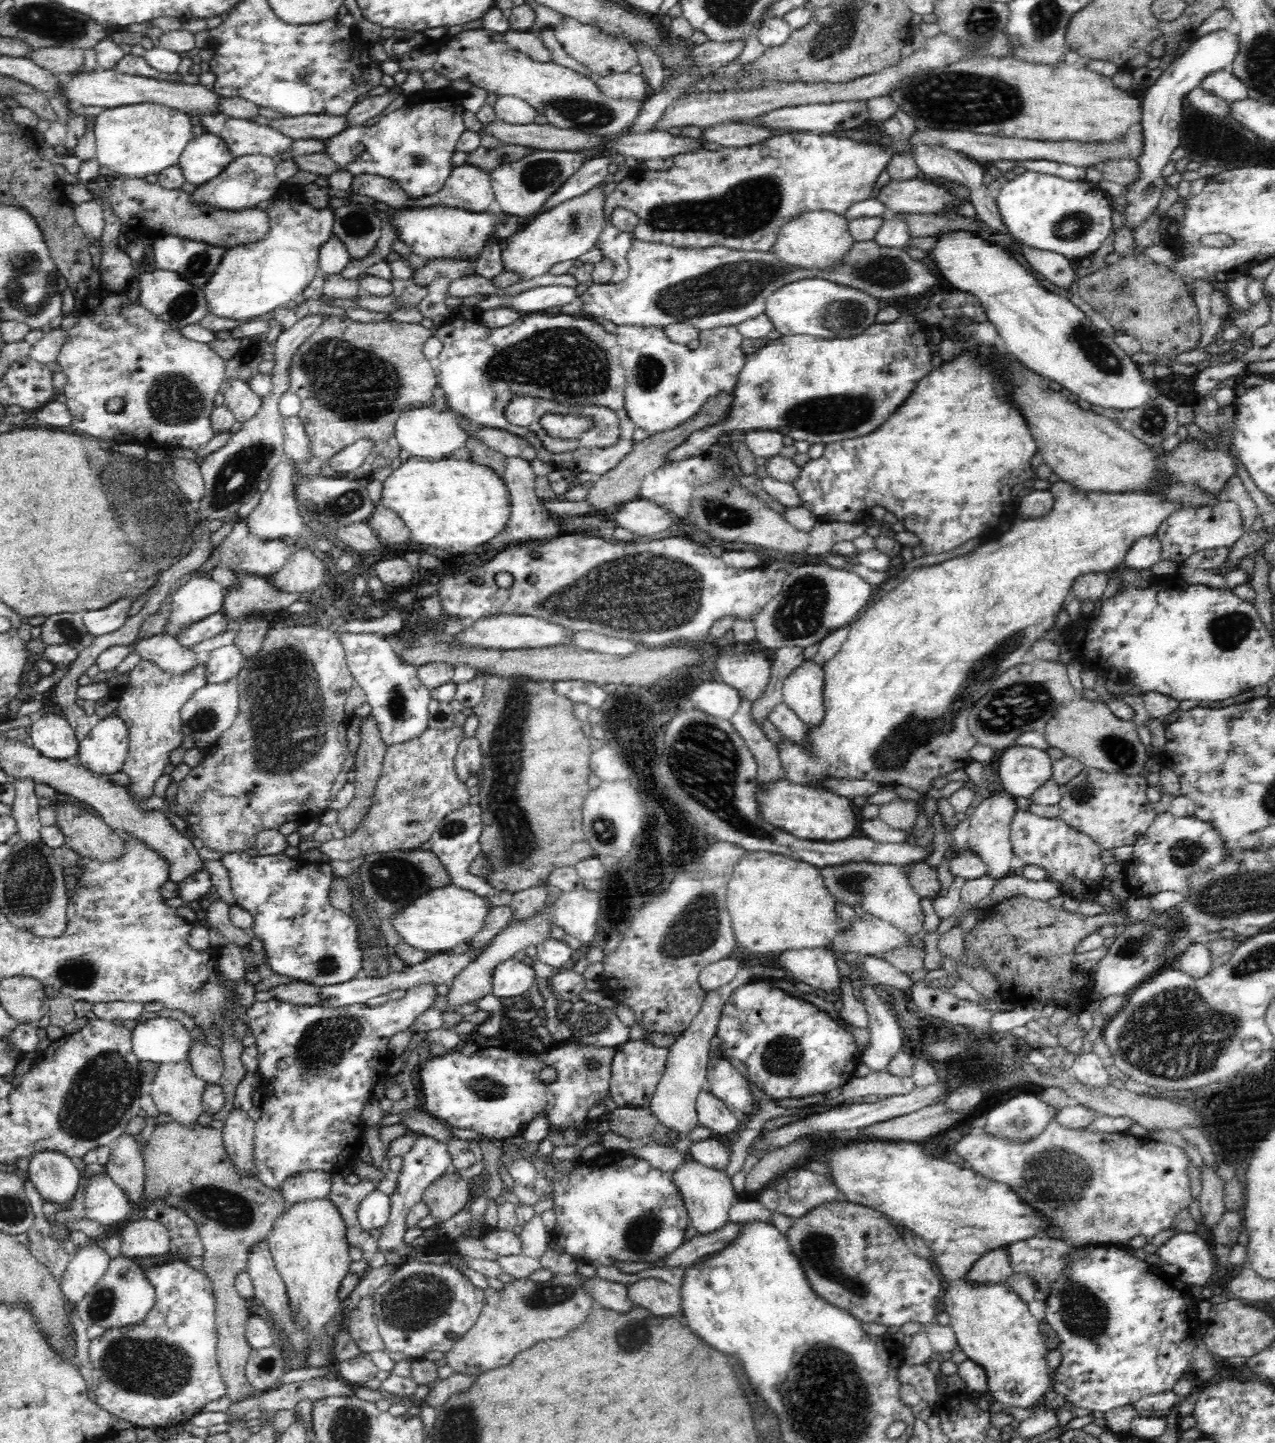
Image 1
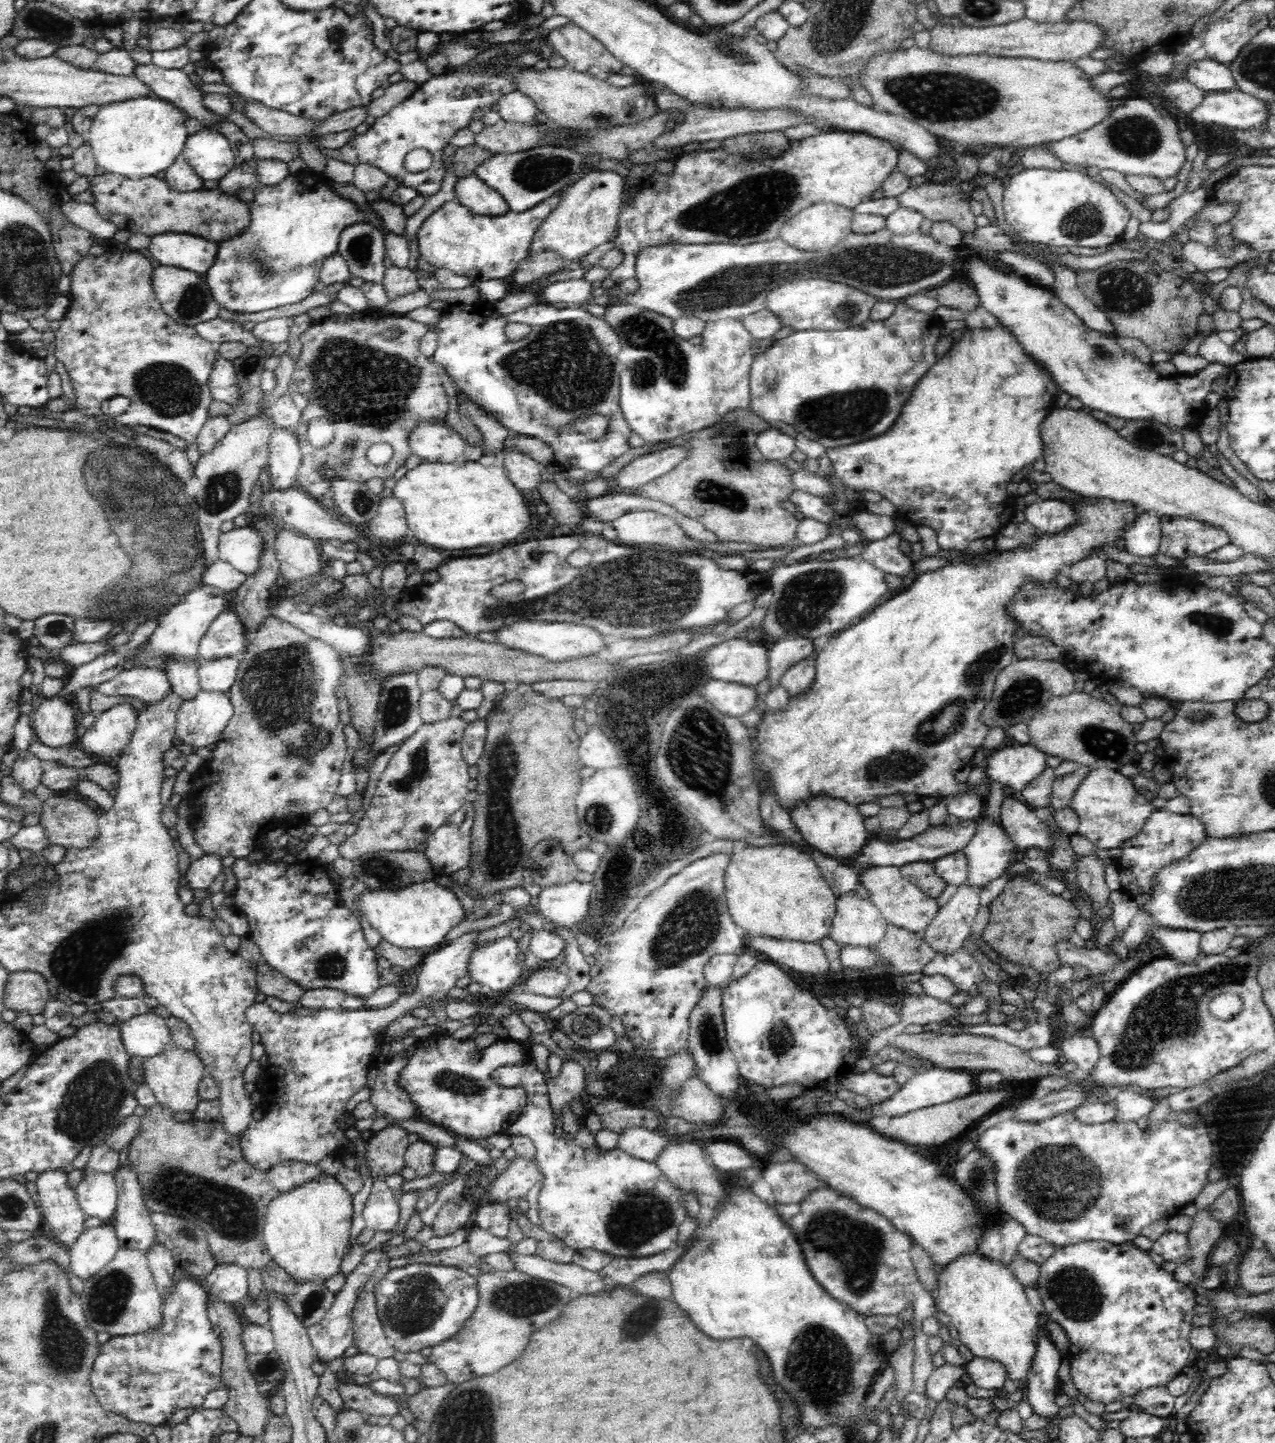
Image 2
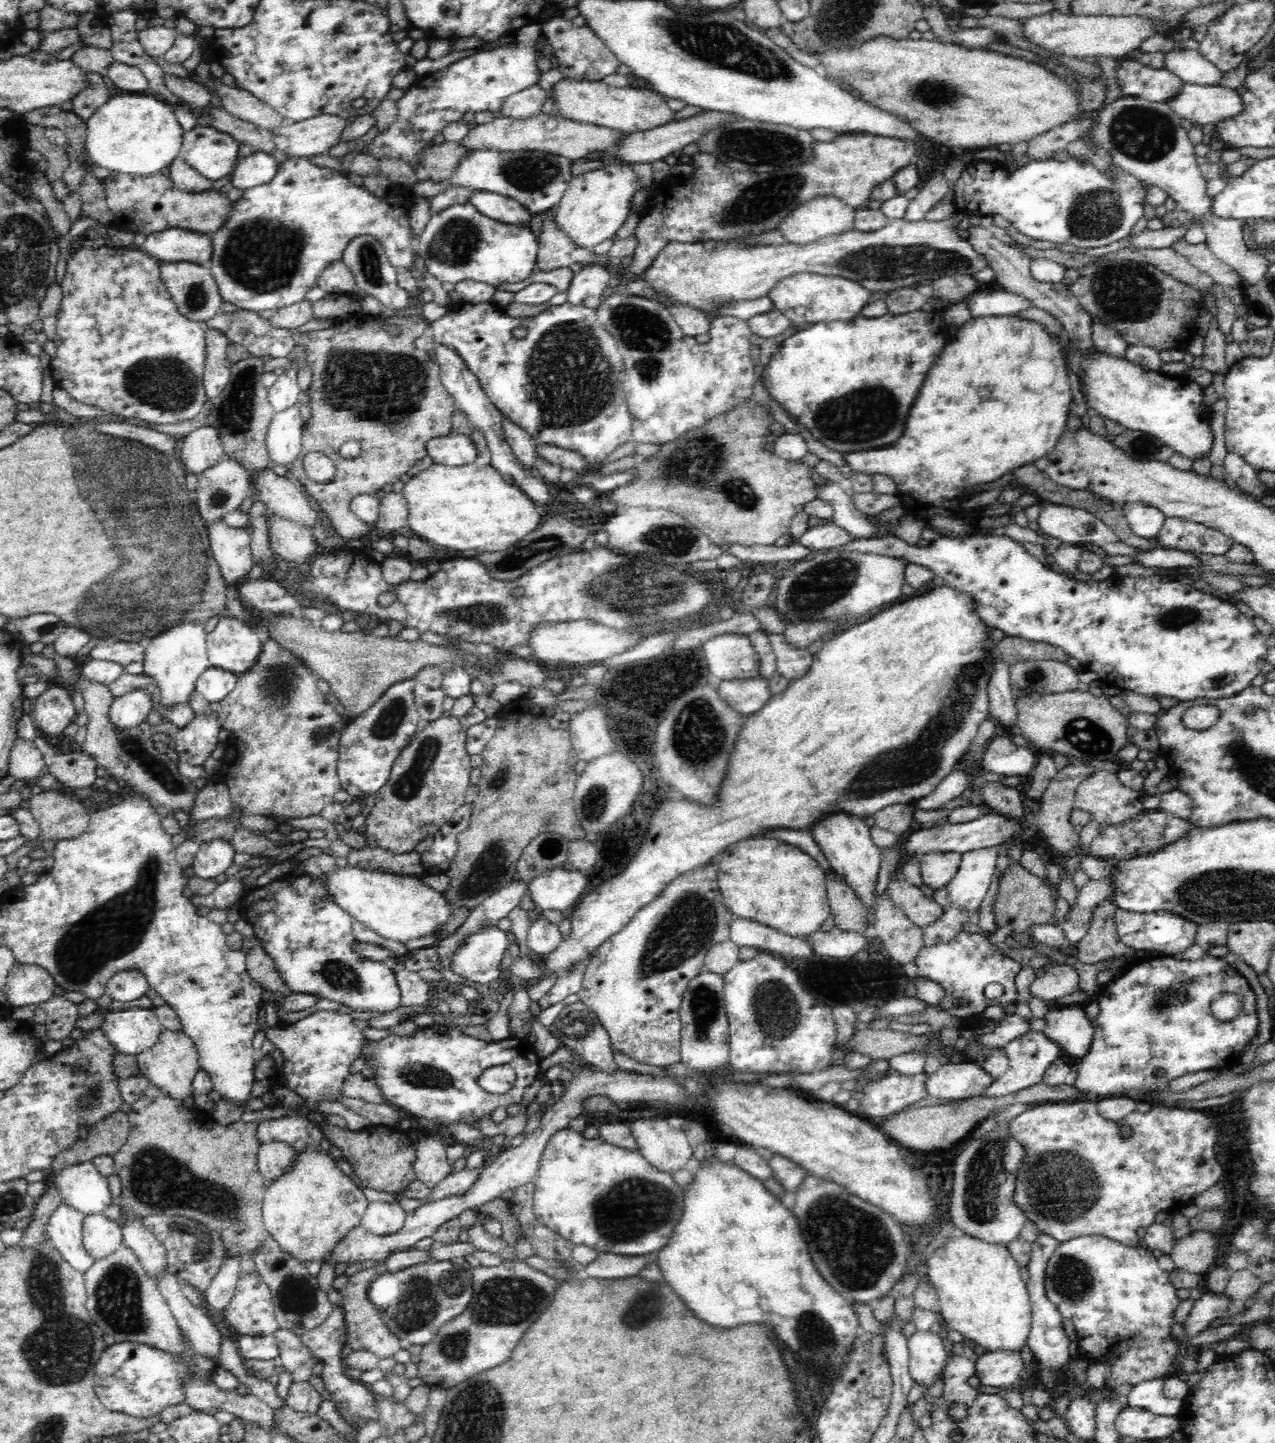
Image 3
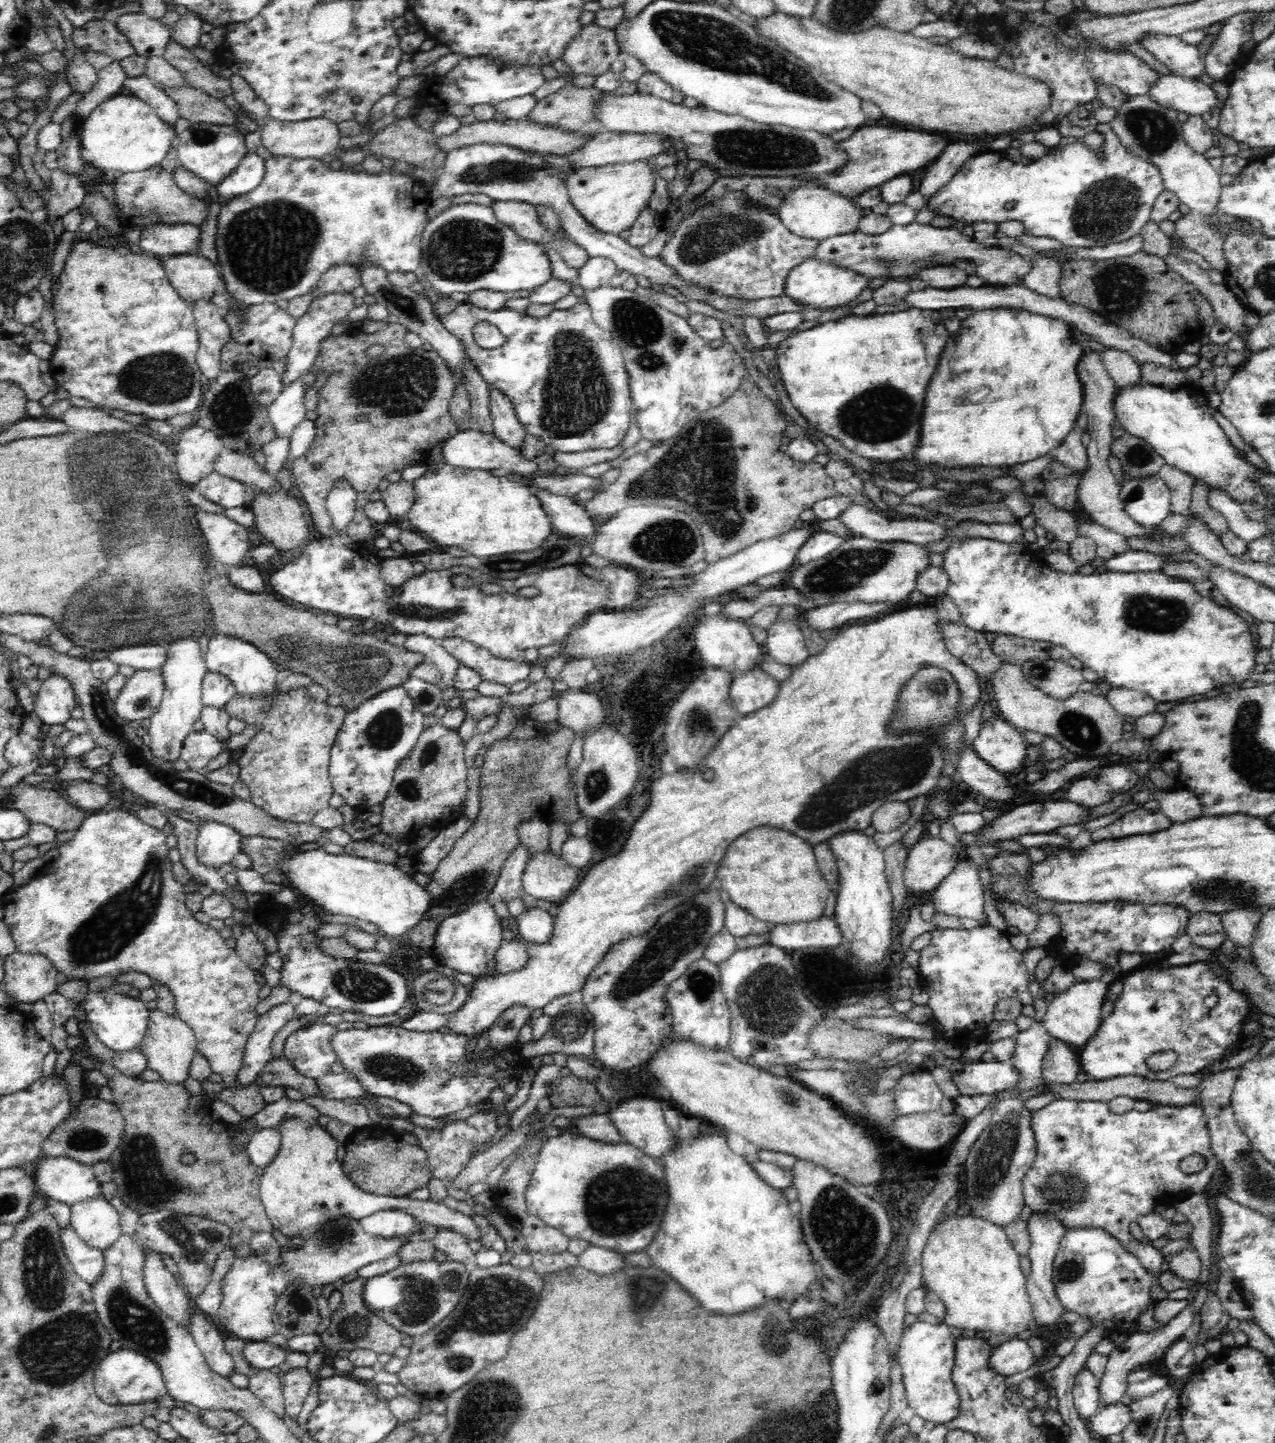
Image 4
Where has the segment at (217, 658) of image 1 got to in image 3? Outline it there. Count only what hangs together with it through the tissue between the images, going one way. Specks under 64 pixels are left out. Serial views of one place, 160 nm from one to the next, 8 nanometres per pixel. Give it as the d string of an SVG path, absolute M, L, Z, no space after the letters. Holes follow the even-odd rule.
M209 667L203 674L200 674L195 684L195 689L211 704L218 705L234 689L237 677L226 670Z

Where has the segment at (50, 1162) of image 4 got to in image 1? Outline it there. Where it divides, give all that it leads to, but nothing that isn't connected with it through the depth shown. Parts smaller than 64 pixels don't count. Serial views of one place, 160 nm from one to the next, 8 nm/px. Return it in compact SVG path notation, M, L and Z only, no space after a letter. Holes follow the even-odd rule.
M107 1173L92 1175L86 1181L85 1217L103 1225L122 1222L130 1215L130 1199Z

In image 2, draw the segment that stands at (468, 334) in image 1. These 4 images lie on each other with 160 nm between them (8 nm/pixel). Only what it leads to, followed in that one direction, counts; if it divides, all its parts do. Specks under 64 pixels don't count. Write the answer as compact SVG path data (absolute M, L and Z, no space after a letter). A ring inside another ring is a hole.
M538 302L522 310L508 314L508 318L496 318L496 316L486 316L486 318L484 318L484 316L466 314L466 312L460 312L460 314L444 314L443 318L432 330L438 337L438 348L436 348L436 352L434 352L432 358L434 358L438 364L442 364L442 368L444 368L450 378L454 380L453 384L456 384L457 390L463 392L476 406L479 406L479 408L485 410L494 418L497 418L499 423L508 428L512 434L532 437L548 444L553 450L554 458L552 462L557 464L562 471L570 468L582 468L589 476L593 476L597 472L600 472L602 468L608 466L610 462L614 462L614 459L620 458L620 455L626 454L626 452L630 450L629 438L632 432L619 405L620 377L618 374L619 365L617 356L621 349L621 342L619 341L618 333L616 333L603 318L594 316L594 314L588 312L586 308L580 306L568 306L558 309L554 307L554 305ZM508 322L528 324L531 330L522 340L512 342L506 338L504 329L504 326L506 326ZM592 414L598 414L599 416L603 416L603 418L607 418L605 433L601 437L595 437L594 439L576 433L576 424L574 424L575 420L577 420L577 422L582 422L582 420L586 420L586 418L592 416Z

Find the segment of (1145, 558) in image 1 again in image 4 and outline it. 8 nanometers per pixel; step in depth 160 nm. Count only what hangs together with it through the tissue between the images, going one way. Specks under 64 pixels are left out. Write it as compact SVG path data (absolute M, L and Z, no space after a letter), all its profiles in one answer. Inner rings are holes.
M1156 474L1131 478L1119 490L1124 510L1130 519L1146 529L1154 529L1170 513L1171 491Z

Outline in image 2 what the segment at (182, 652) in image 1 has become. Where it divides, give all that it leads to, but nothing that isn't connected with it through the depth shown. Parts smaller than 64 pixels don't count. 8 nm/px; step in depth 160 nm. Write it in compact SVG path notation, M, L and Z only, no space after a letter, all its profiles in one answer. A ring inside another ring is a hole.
M184 661L167 663L164 673L166 673L171 690L184 701L192 700L201 689L197 674L199 666L200 663L184 663Z

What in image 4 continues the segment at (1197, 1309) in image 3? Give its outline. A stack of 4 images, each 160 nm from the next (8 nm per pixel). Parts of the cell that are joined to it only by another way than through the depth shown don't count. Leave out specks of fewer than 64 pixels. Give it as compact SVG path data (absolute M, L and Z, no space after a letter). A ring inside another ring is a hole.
M1190 1302L1184 1310L1181 1310L1170 1322L1167 1322L1159 1329L1152 1330L1152 1332L1144 1332L1144 1334L1132 1332L1121 1345L1114 1347L1112 1352L1107 1355L1107 1365L1099 1382L1100 1405L1120 1404L1120 1400L1122 1400L1122 1396L1127 1390L1126 1377L1131 1371L1135 1370L1134 1367L1138 1369L1142 1364L1158 1360L1162 1356L1164 1357L1164 1354L1166 1354L1164 1352L1168 1351L1174 1342L1184 1337L1184 1332L1192 1326L1194 1320L1196 1320L1196 1308Z

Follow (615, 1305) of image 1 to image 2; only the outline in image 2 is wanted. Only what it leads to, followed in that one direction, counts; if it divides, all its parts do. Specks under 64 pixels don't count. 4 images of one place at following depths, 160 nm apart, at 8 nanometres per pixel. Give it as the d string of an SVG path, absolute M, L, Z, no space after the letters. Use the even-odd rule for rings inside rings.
M508 1250L514 1268L529 1274L533 1278L542 1281L554 1282L571 1290L571 1298L583 1293L597 1293L603 1289L614 1288L611 1286L598 1271L584 1269L576 1263L560 1263L542 1258L538 1255L520 1254L512 1250Z

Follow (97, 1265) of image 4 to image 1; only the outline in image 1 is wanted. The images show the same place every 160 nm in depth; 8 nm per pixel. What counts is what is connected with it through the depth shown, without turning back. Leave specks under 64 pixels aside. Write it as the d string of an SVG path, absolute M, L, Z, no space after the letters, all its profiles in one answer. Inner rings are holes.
M58 1153L38 1154L34 1156L32 1160L29 1160L27 1172L36 1190L39 1192L40 1197L42 1197L42 1200L45 1199L48 1202L56 1202L56 1204L63 1206L64 1210L71 1206L72 1201L76 1198L74 1195L79 1190L82 1180L80 1170L76 1168L75 1159Z

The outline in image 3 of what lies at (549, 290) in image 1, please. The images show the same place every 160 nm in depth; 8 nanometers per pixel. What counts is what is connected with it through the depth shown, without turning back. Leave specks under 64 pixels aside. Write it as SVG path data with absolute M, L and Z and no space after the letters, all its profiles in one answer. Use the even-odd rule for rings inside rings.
M583 265L573 274L566 291L567 301L574 306L588 306L595 309L610 277L612 271L606 266Z

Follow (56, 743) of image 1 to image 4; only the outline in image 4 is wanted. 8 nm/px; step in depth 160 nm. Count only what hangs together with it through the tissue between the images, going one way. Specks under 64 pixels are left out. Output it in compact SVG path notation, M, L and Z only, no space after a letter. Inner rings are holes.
M54 674L43 680L33 697L33 711L44 724L64 724L77 705L73 683L66 676Z

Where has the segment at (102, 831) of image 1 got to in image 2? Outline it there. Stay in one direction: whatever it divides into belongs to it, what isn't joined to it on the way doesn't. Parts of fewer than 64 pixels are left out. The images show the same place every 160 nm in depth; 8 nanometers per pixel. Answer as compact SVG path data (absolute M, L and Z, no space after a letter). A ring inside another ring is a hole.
M52 796L43 802L40 825L52 845L86 847L98 830L98 814L80 799Z

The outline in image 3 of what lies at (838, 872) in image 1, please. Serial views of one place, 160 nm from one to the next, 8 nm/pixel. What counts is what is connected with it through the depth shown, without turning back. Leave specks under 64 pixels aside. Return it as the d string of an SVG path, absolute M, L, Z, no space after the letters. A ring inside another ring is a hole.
M891 876L887 884L892 902L895 902L908 920L924 928L936 922L943 913L943 906L936 903L933 897L928 897L920 887L910 884L906 879Z

